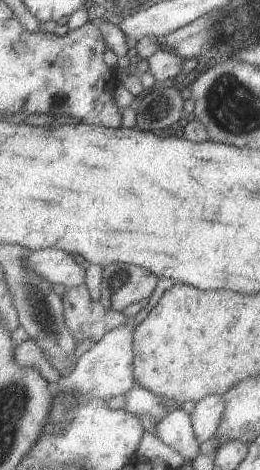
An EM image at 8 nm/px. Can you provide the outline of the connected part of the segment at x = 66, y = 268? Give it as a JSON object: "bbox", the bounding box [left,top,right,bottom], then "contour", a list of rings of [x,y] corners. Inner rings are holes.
{"bbox":[24,248,86,287],"contour":[[[56,248],[29,250],[24,257],[24,267],[42,275],[50,283],[65,287],[79,286],[86,280],[86,270],[76,259]]]}

